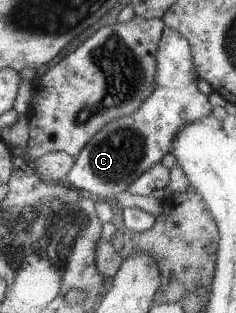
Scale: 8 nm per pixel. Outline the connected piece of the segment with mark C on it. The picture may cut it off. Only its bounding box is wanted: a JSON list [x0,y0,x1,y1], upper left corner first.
[65,26,213,200]

